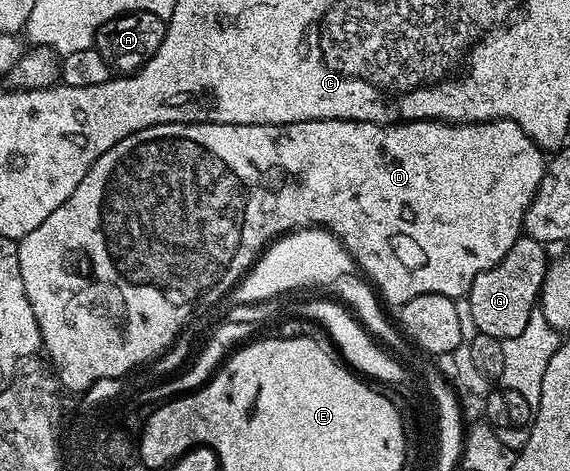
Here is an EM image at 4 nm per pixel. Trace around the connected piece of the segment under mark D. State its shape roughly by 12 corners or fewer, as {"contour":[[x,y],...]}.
{"contour":[[512,120],[158,124],[18,241],[63,384],[282,226],[466,297],[547,171]]}

